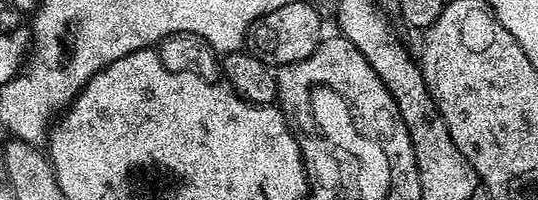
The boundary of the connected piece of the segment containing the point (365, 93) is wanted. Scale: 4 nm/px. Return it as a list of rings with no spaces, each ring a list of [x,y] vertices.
[[[325,38],[316,46],[314,53],[310,53],[310,57],[276,71],[276,94],[279,106],[288,117],[293,117],[292,115],[298,114],[299,111],[307,112],[310,89],[329,87],[345,98],[353,112],[380,111],[379,143],[383,152],[386,153],[390,169],[396,167],[396,171],[402,173],[401,175],[390,173],[390,181],[396,179],[396,183],[416,183],[416,175],[412,175],[412,171],[417,169],[414,149],[410,145],[410,133],[406,133],[406,125],[398,113],[396,98],[388,92],[386,85],[382,85],[370,61],[362,57],[360,50],[349,39],[335,38]]]

